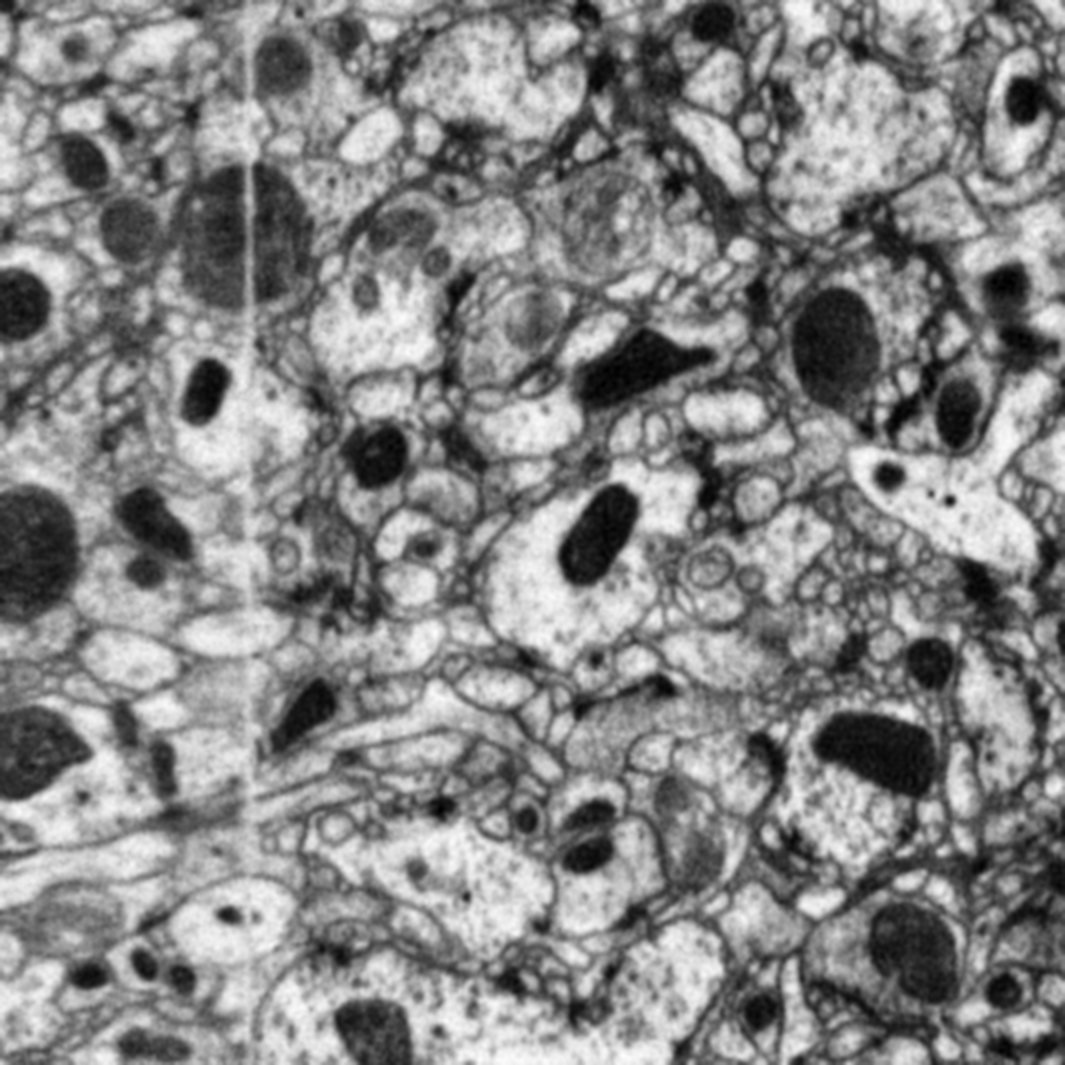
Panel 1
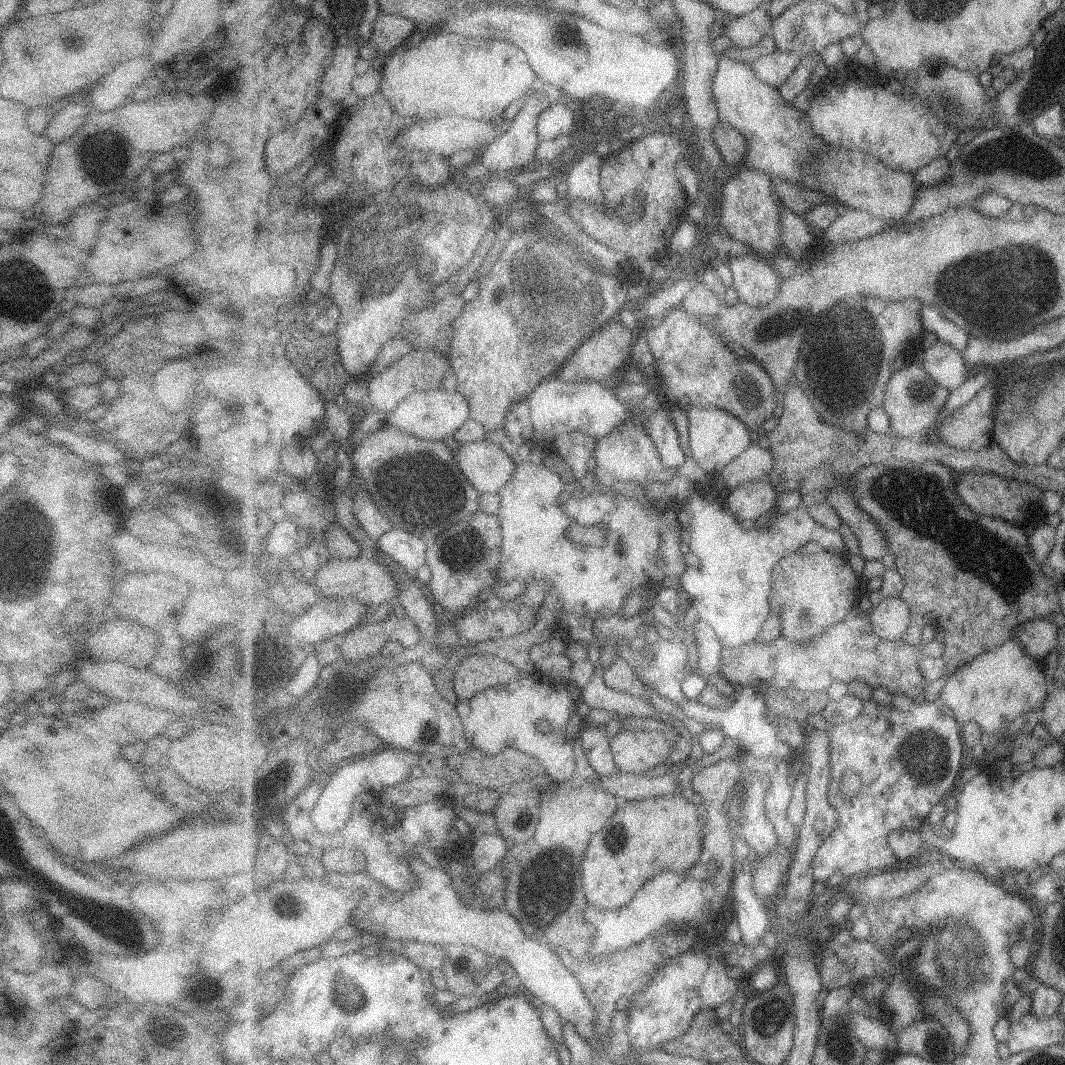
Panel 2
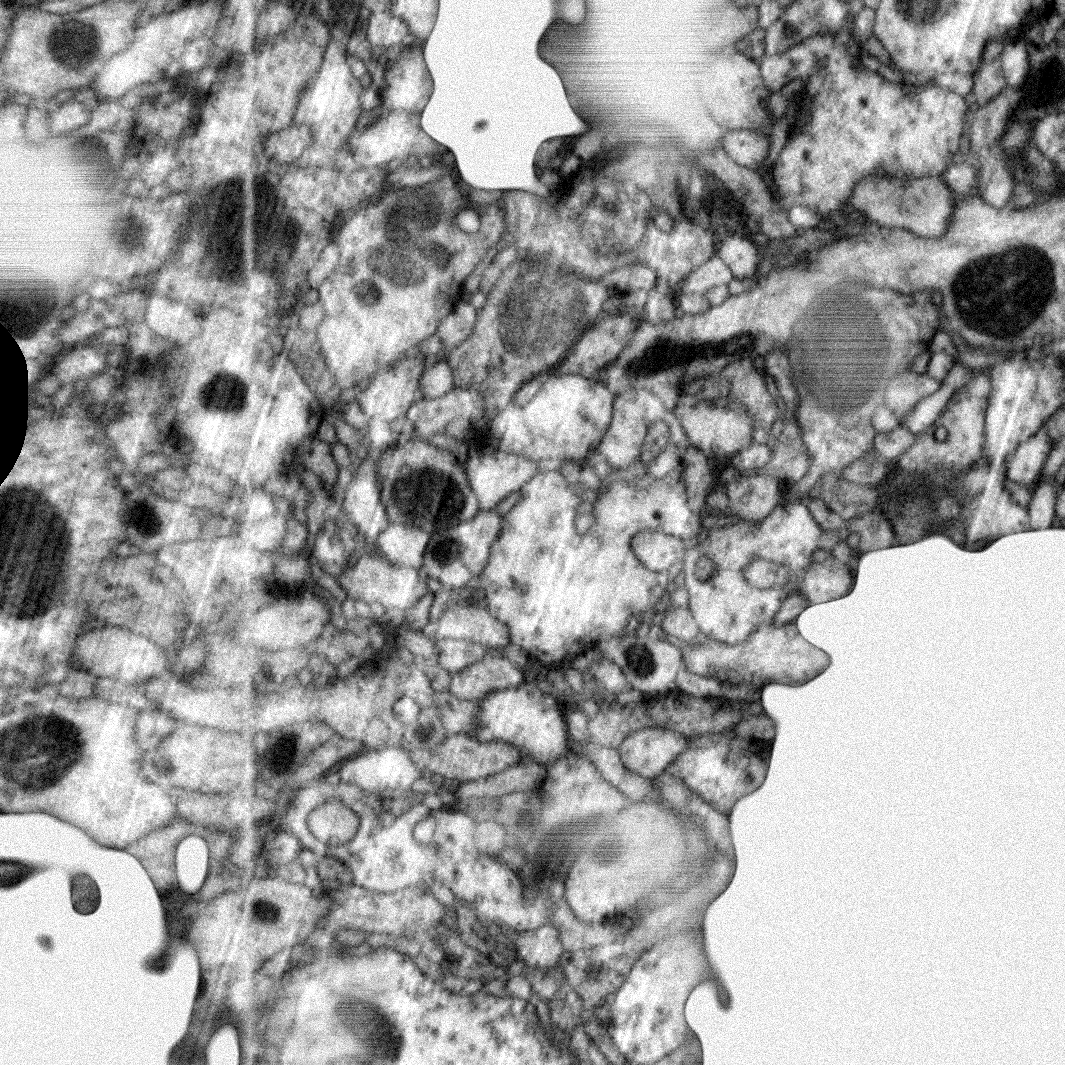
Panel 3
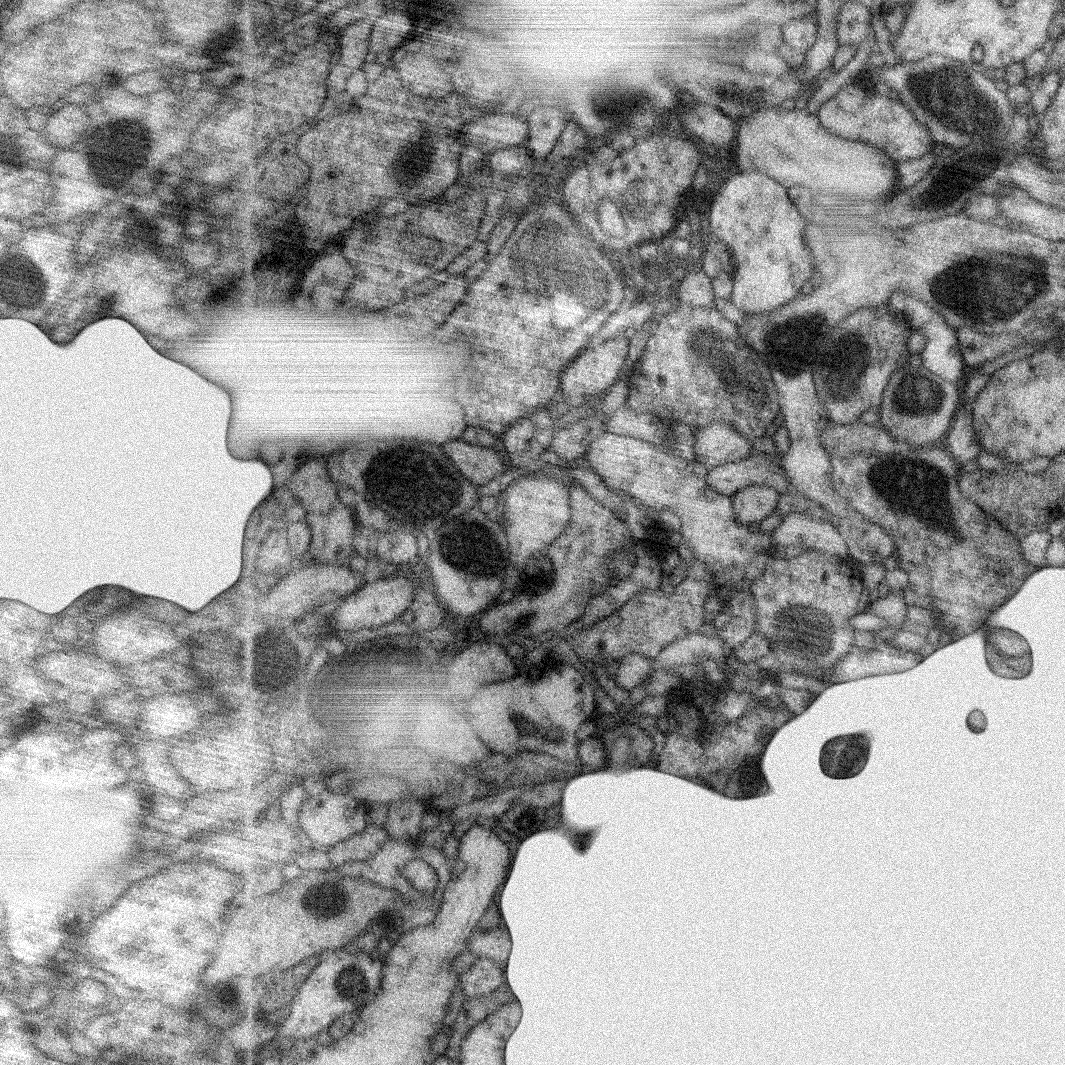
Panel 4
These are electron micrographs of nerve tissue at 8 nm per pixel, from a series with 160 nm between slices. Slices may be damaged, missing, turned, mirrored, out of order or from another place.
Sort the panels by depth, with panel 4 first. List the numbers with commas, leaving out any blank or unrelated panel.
4, 2, 3, 1

